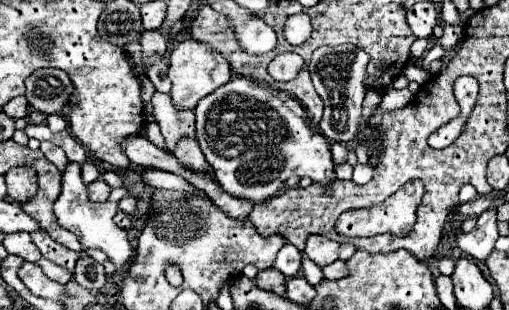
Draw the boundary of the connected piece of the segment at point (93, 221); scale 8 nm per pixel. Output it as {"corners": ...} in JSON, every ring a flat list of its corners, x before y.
{"corners":[[69,164,63,170,61,196,55,202,55,216,57,216,59,226,71,230,79,238,83,248,99,248,99,250,103,250,109,256,109,260,115,264,117,272,121,272,127,266,127,262,131,260,131,256,133,256,133,246,129,242,127,232,113,222,113,216,117,212,117,204,127,194,129,194,129,190,125,190,125,186,121,186,121,188,112,189,109,198,103,204,91,202,87,198,87,186,81,180,81,166,79,164]]}

